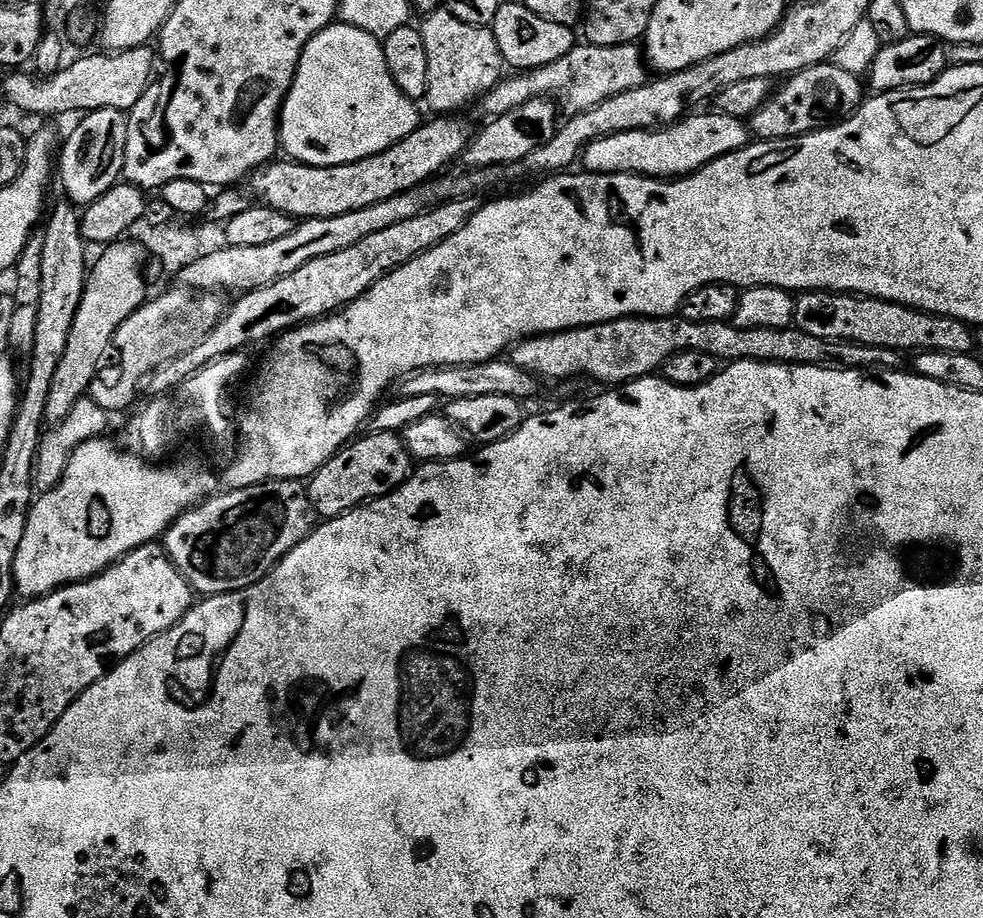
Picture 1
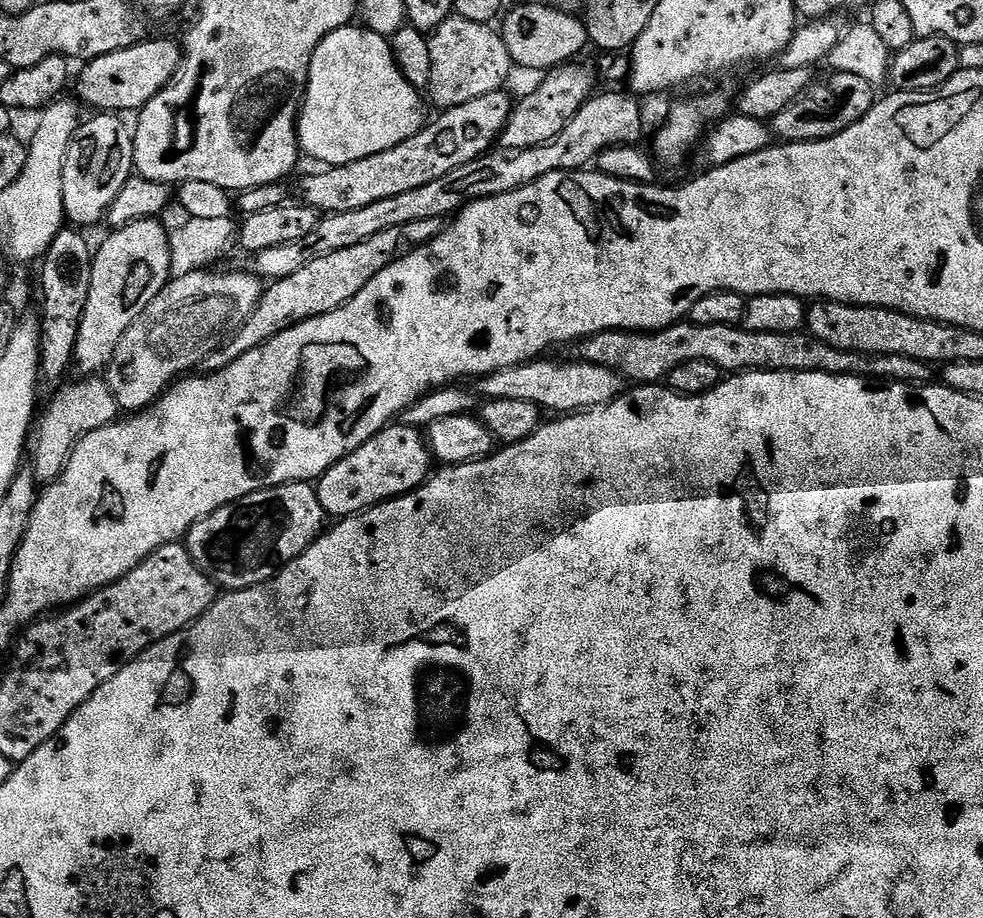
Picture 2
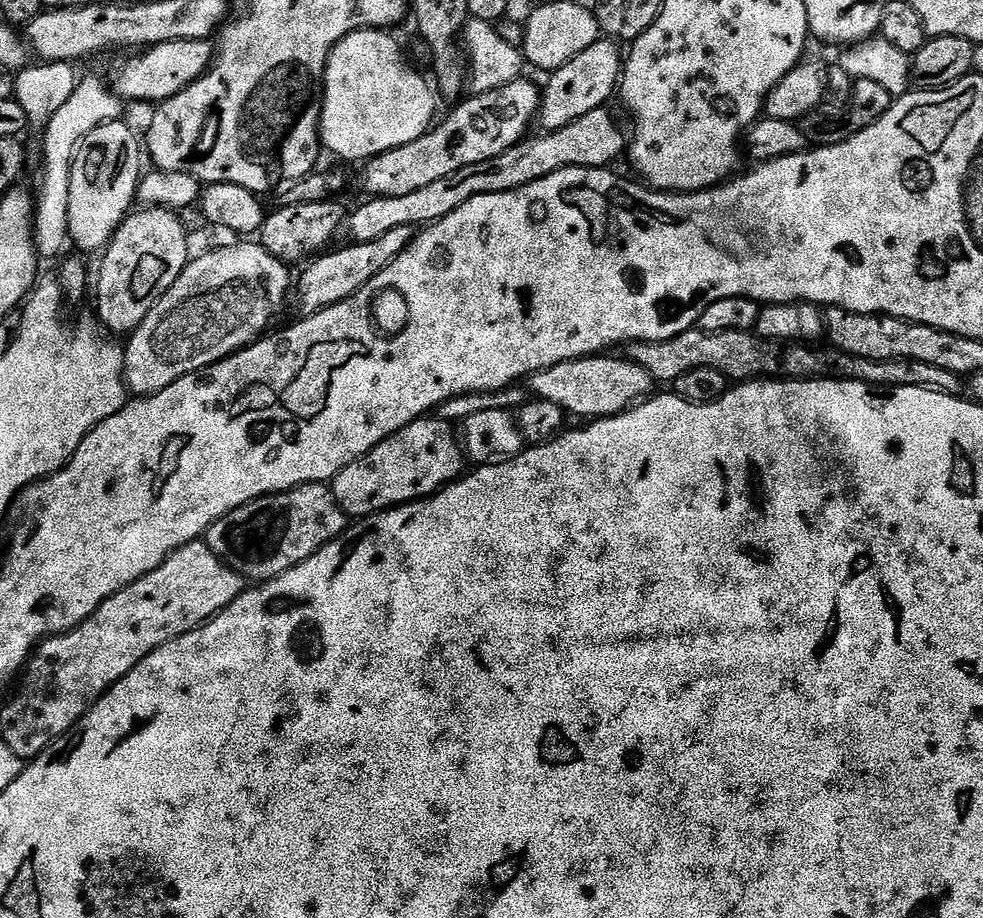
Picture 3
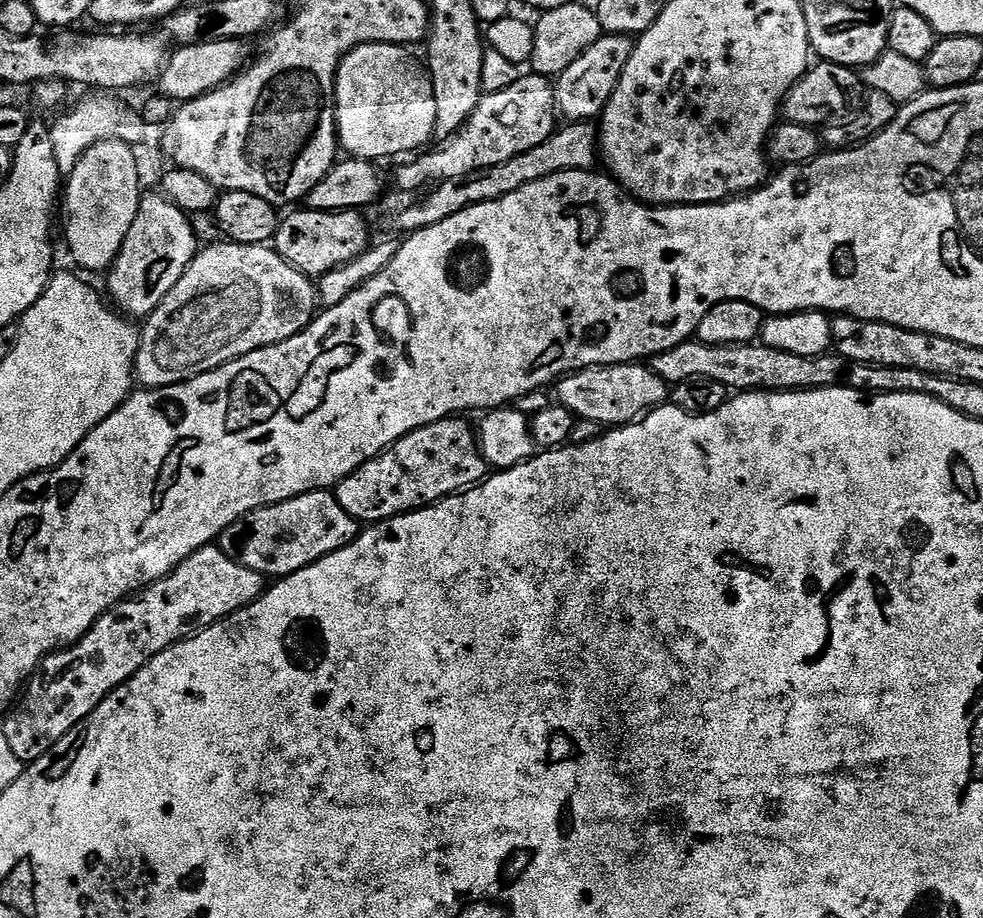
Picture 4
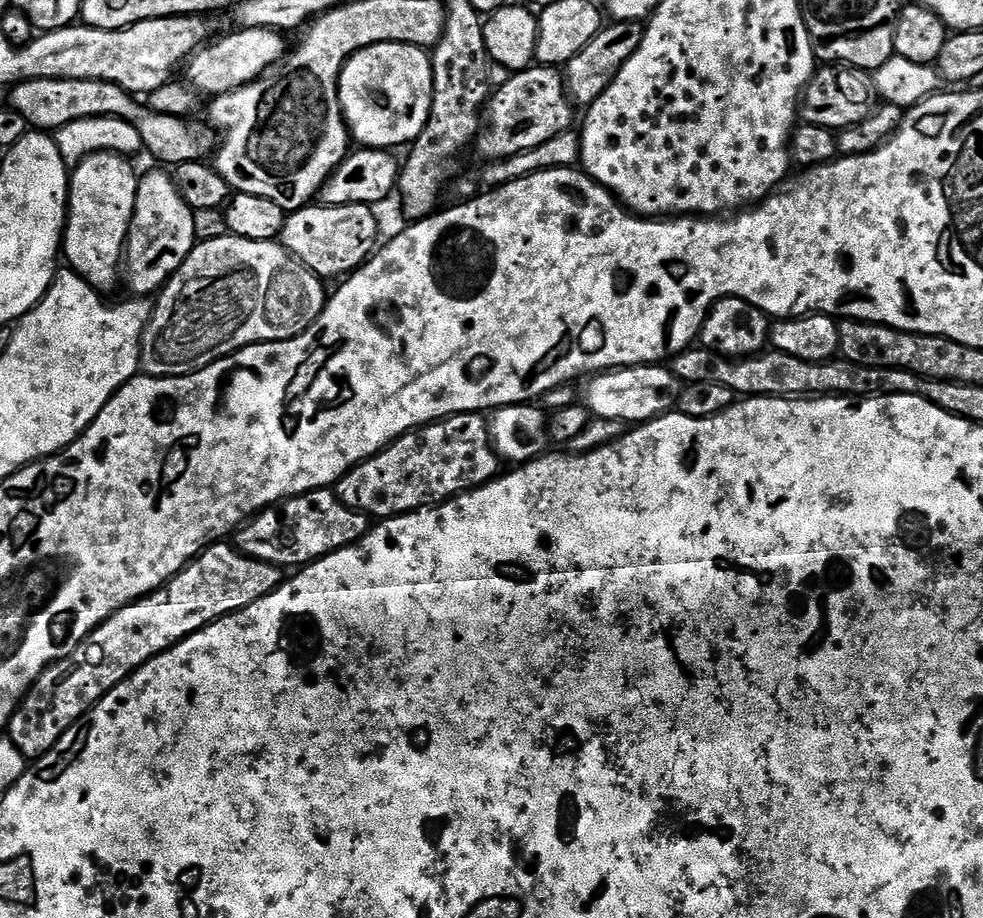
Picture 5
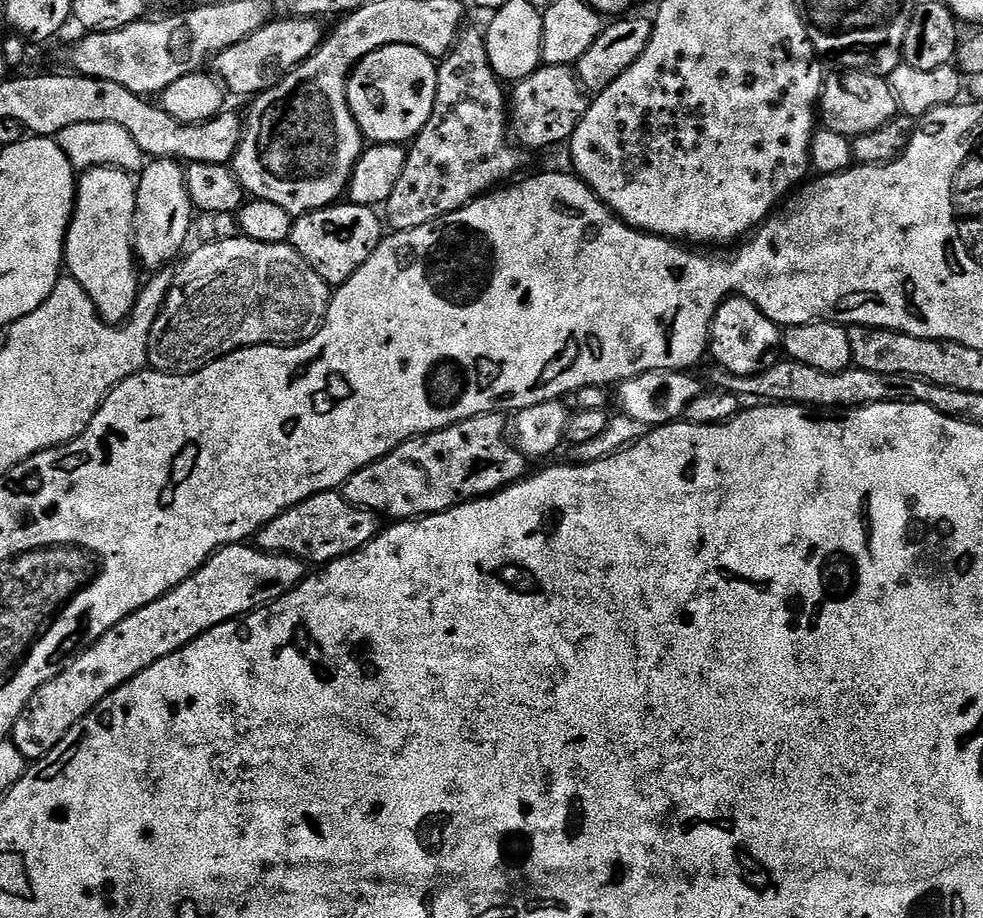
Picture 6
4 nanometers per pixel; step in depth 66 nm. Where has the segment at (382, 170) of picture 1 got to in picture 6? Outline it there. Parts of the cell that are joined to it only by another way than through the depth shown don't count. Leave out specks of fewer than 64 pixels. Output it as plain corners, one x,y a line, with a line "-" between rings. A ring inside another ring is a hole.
544,64
525,80
515,81
513,88
516,89
510,92
510,132
525,149
548,148
563,140
564,143
571,141
574,130
586,114
590,96
569,65

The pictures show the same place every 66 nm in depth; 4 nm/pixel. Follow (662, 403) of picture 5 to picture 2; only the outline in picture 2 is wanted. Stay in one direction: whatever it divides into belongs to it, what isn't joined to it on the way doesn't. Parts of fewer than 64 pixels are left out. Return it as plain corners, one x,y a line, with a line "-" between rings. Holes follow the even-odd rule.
537,358
523,364
515,364
506,370
492,372
488,376
479,377
475,381
474,391
477,396
484,400
501,400
502,398
514,398
518,402
534,402
541,410
552,411
552,414
571,414
574,412
587,412
589,408
597,408
608,404
611,400
617,400
625,391
626,381
620,373
610,370
606,366
597,364
559,364
552,358

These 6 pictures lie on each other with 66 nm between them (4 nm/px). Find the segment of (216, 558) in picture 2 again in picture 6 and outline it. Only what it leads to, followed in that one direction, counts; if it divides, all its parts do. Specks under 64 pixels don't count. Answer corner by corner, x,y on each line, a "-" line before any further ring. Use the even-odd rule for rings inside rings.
333,490
319,492
298,502
298,506
290,506
290,510
278,514
278,518
260,529
254,540
263,552
284,552
309,565
323,566
366,547
381,531
380,513
354,506
343,494

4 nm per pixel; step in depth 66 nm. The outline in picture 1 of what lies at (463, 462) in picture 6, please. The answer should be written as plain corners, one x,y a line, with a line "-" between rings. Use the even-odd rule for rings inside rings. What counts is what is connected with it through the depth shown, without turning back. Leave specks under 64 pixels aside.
368,432
331,456
307,481
312,511
317,517
332,520
351,508
369,504
371,500
380,500
386,494
401,488
413,471
414,461
404,444
403,435
394,432

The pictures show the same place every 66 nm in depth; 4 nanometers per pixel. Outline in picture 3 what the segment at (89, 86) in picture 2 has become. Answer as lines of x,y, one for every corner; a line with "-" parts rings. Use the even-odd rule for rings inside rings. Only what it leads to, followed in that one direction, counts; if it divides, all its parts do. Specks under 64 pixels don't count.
183,40
182,42
162,42
158,46
141,51
133,60
128,60
112,76
111,91
121,101
168,100
190,86
199,76
208,71
214,48
207,40

